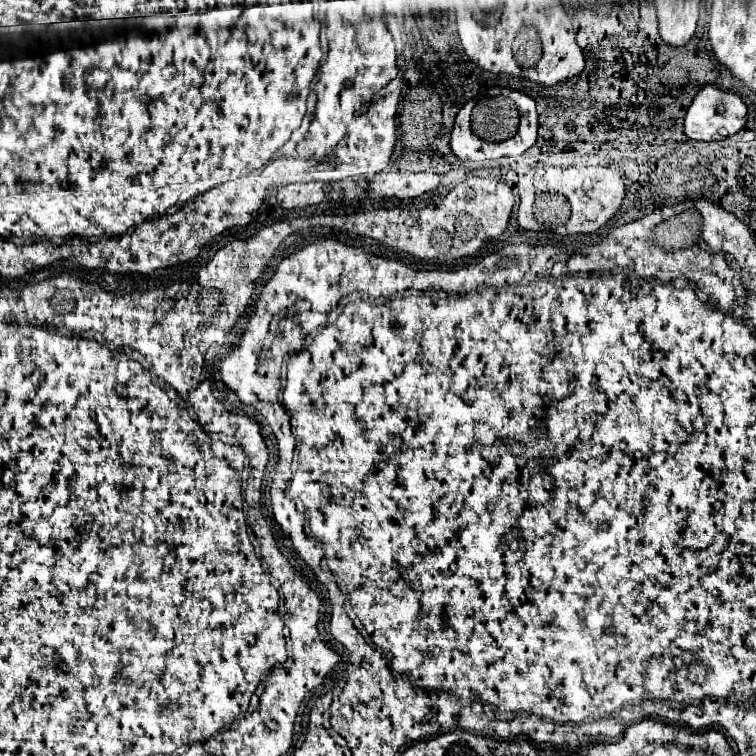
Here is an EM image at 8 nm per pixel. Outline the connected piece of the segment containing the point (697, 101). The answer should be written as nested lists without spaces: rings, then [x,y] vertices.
[[[704,85],[702,91],[694,97],[692,105],[688,107],[688,113],[684,119],[684,133],[688,139],[694,139],[694,141],[718,141],[738,133],[746,125],[746,117],[748,117],[748,109],[738,95],[726,89],[720,89],[716,85]]]

